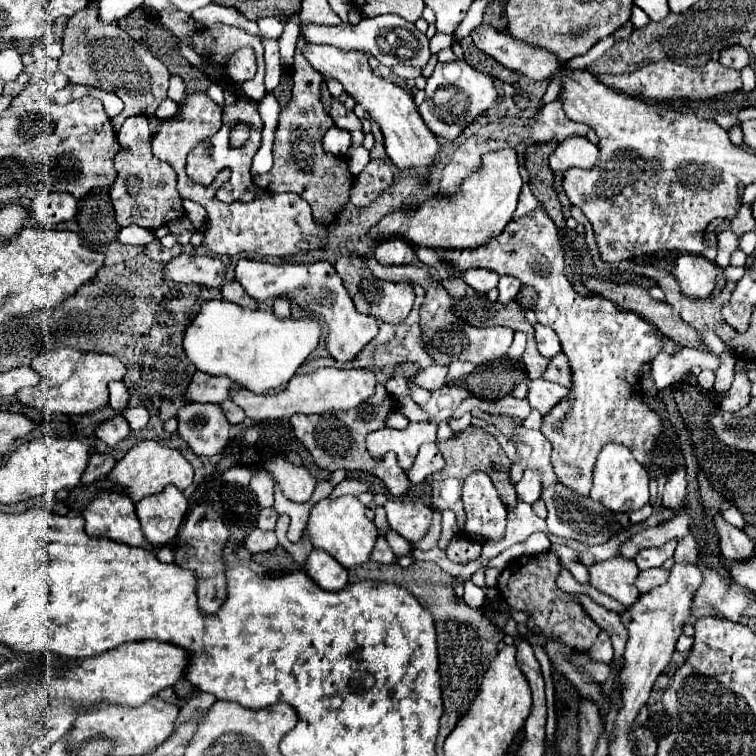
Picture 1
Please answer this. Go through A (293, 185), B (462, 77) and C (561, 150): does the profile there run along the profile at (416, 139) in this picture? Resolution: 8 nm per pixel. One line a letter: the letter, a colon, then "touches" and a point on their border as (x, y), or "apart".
A: touches (311, 65)
B: touches (425, 124)
C: apart

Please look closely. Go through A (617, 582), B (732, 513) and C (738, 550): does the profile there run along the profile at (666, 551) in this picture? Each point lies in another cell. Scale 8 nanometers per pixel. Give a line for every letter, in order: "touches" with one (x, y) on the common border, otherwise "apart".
A: touches (636, 564)
B: apart
C: apart

